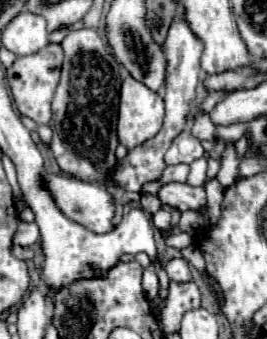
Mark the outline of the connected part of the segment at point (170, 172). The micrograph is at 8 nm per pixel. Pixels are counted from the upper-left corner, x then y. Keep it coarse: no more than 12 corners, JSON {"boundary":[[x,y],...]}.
{"boundary":[[187,164],[165,168],[165,180],[161,184],[185,182],[189,174]]}

